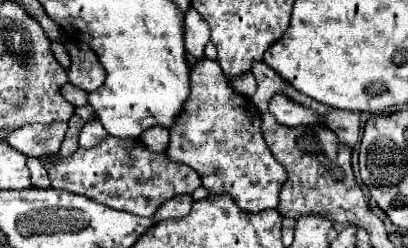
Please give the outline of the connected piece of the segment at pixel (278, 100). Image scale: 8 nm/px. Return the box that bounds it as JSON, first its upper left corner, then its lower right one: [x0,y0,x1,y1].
[269,93,323,127]

